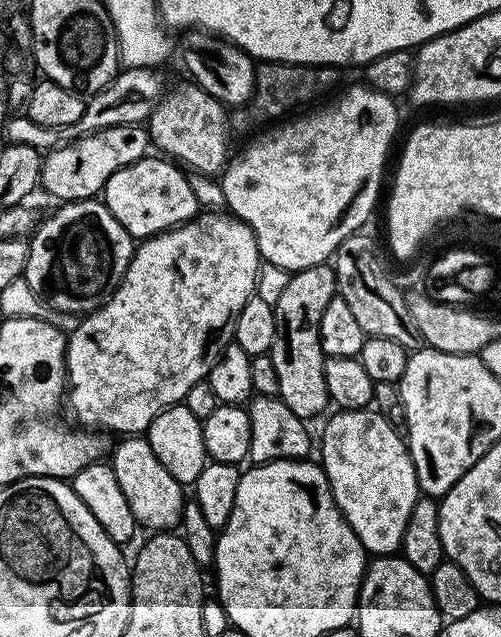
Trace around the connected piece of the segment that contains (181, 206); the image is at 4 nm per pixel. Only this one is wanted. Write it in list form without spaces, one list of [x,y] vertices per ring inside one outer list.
[[[148,156],[113,172],[113,176],[109,176],[101,195],[101,201],[109,208],[109,212],[113,212],[116,220],[136,240],[152,238],[155,234],[163,233],[164,230],[172,230],[175,226],[180,226],[182,222],[194,218],[201,210],[197,196],[193,196],[190,177],[174,161],[163,156],[155,157],[159,158]]]

